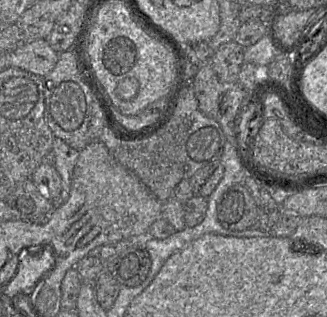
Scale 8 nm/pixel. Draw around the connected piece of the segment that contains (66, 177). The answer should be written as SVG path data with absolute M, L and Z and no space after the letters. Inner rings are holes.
M54 138L52 163L61 176L61 193L58 203L64 203L70 194L71 180L79 151L60 138Z

